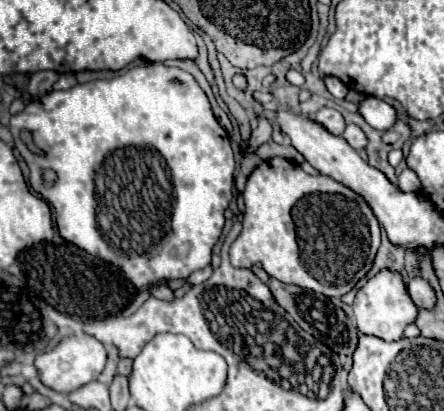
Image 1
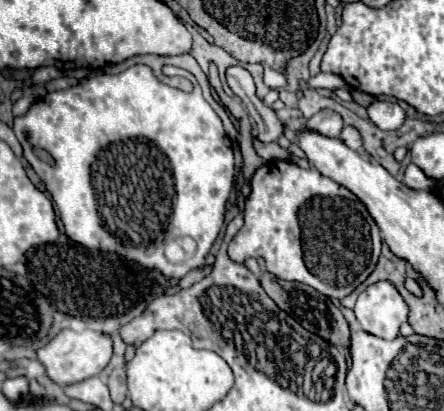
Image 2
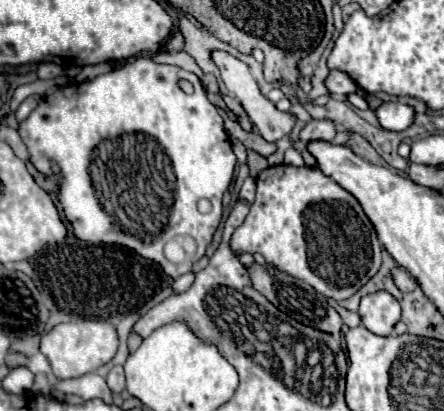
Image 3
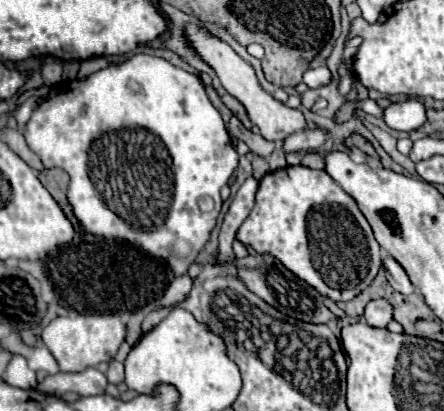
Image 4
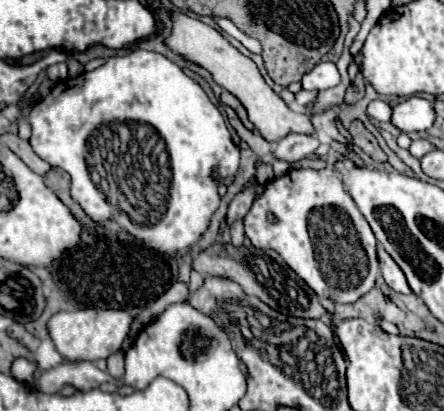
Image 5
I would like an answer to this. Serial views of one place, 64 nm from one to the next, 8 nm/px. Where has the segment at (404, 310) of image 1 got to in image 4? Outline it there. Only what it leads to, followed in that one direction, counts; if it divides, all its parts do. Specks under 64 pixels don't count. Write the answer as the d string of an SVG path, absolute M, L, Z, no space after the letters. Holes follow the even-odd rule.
M370 300L364 308L364 318L372 328L388 328L388 324L394 320L392 316L392 304L388 300Z

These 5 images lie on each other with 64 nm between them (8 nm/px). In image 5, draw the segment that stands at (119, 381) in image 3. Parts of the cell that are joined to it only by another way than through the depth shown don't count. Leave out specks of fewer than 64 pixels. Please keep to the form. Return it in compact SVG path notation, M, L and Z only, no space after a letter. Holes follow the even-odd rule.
M122 350L108 356L108 374L116 380L124 376L124 352Z

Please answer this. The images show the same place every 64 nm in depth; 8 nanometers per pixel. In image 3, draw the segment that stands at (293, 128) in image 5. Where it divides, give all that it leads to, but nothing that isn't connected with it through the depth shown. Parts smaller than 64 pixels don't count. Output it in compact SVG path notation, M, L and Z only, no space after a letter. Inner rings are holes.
M214 52L212 56L214 56L214 62L216 62L218 68L220 68L220 74L222 74L222 80L224 80L224 84L226 84L228 92L230 92L236 100L240 100L240 104L242 104L244 110L248 112L250 120L252 120L254 126L258 128L260 136L262 136L264 140L268 140L268 142L276 142L276 140L280 140L282 136L288 136L290 130L292 130L292 126L294 126L294 122L296 122L296 118L294 118L292 114L288 114L288 112L276 110L276 106L274 106L266 96L260 94L258 84L256 84L256 80L254 80L252 74L250 74L250 68L248 68L244 62L240 62L238 58L234 58L234 56L226 54L226 52Z

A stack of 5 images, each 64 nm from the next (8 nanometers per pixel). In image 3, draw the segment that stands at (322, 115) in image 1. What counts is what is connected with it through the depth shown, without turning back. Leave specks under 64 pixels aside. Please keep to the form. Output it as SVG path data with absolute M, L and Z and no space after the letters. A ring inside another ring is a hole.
M324 118L324 120L310 120L302 132L300 140L310 142L310 140L334 140L336 136L336 122Z

